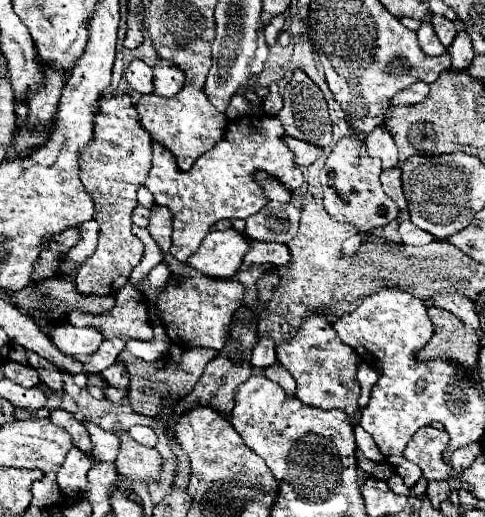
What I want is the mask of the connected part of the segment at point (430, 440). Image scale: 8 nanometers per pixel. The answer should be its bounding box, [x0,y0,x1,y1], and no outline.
[403,427,449,481]

